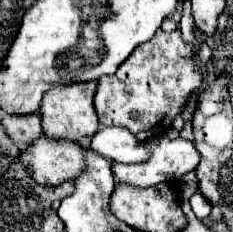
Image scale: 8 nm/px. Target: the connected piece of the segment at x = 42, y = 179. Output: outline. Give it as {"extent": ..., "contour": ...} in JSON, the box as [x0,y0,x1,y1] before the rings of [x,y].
{"extent":[18,134,88,186],"contour":[[[44,134],[34,140],[26,150],[20,152],[18,162],[28,170],[28,174],[42,186],[56,186],[66,180],[76,178],[84,168],[84,148],[88,138],[82,142],[52,140]]]}

